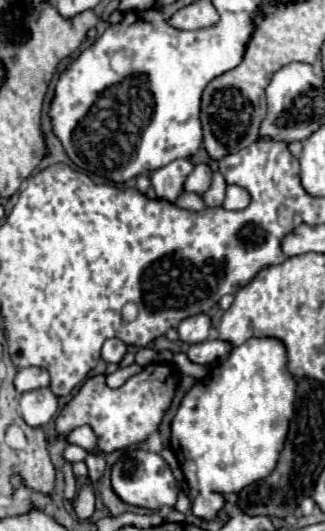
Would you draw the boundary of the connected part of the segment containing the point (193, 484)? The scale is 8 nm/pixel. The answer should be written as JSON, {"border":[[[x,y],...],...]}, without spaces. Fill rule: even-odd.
{"border":[[[251,338],[251,342],[237,346],[225,364],[215,366],[205,378],[197,380],[195,386],[183,396],[171,422],[171,450],[179,460],[189,488],[199,494],[231,494],[267,478],[277,464],[279,450],[287,436],[289,420],[293,416],[295,386],[297,382],[287,372],[285,346],[275,338]]]}

